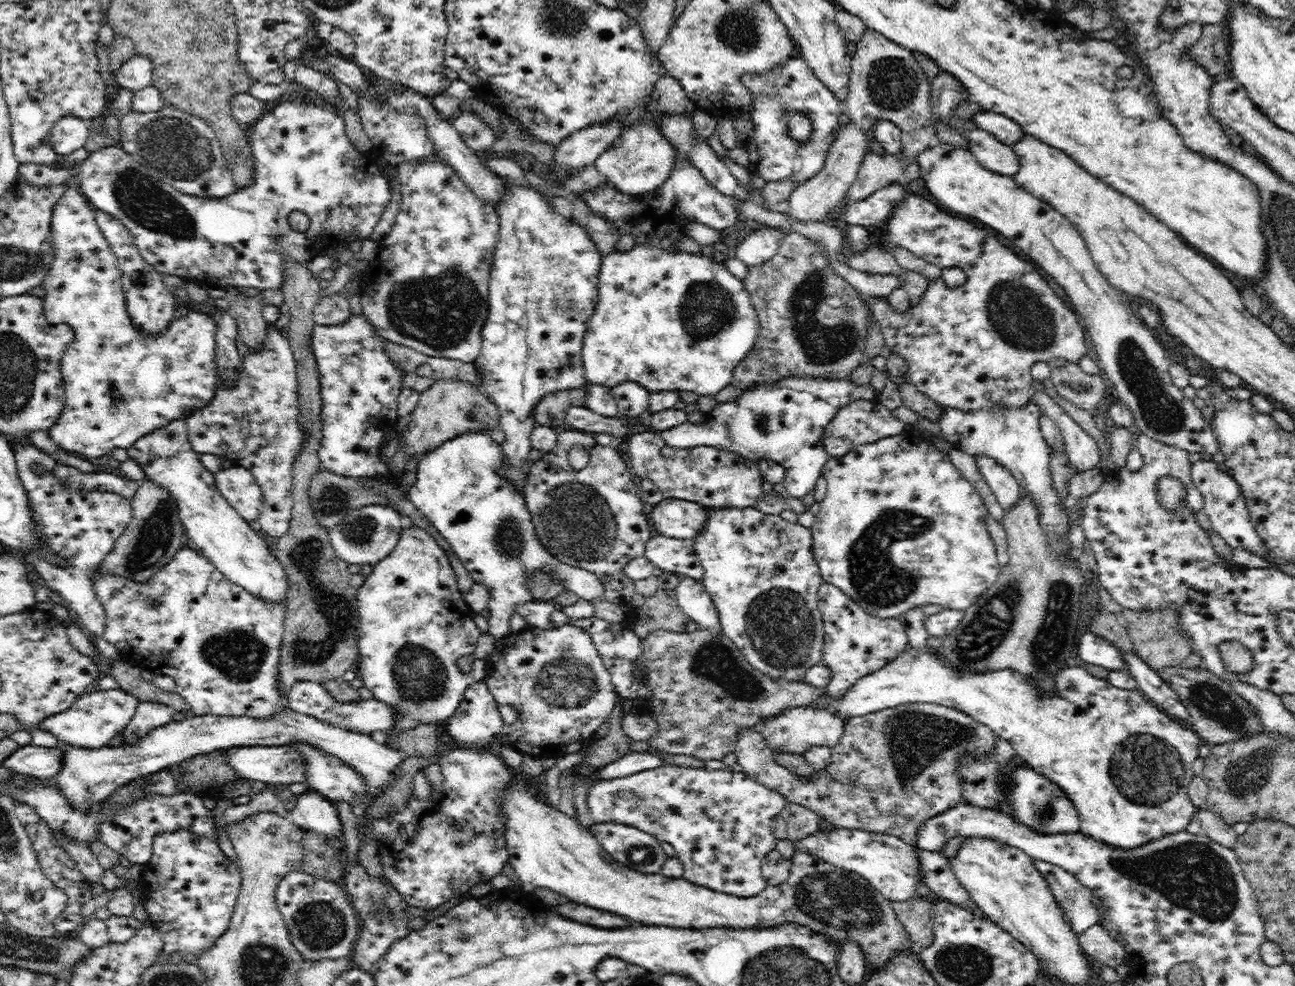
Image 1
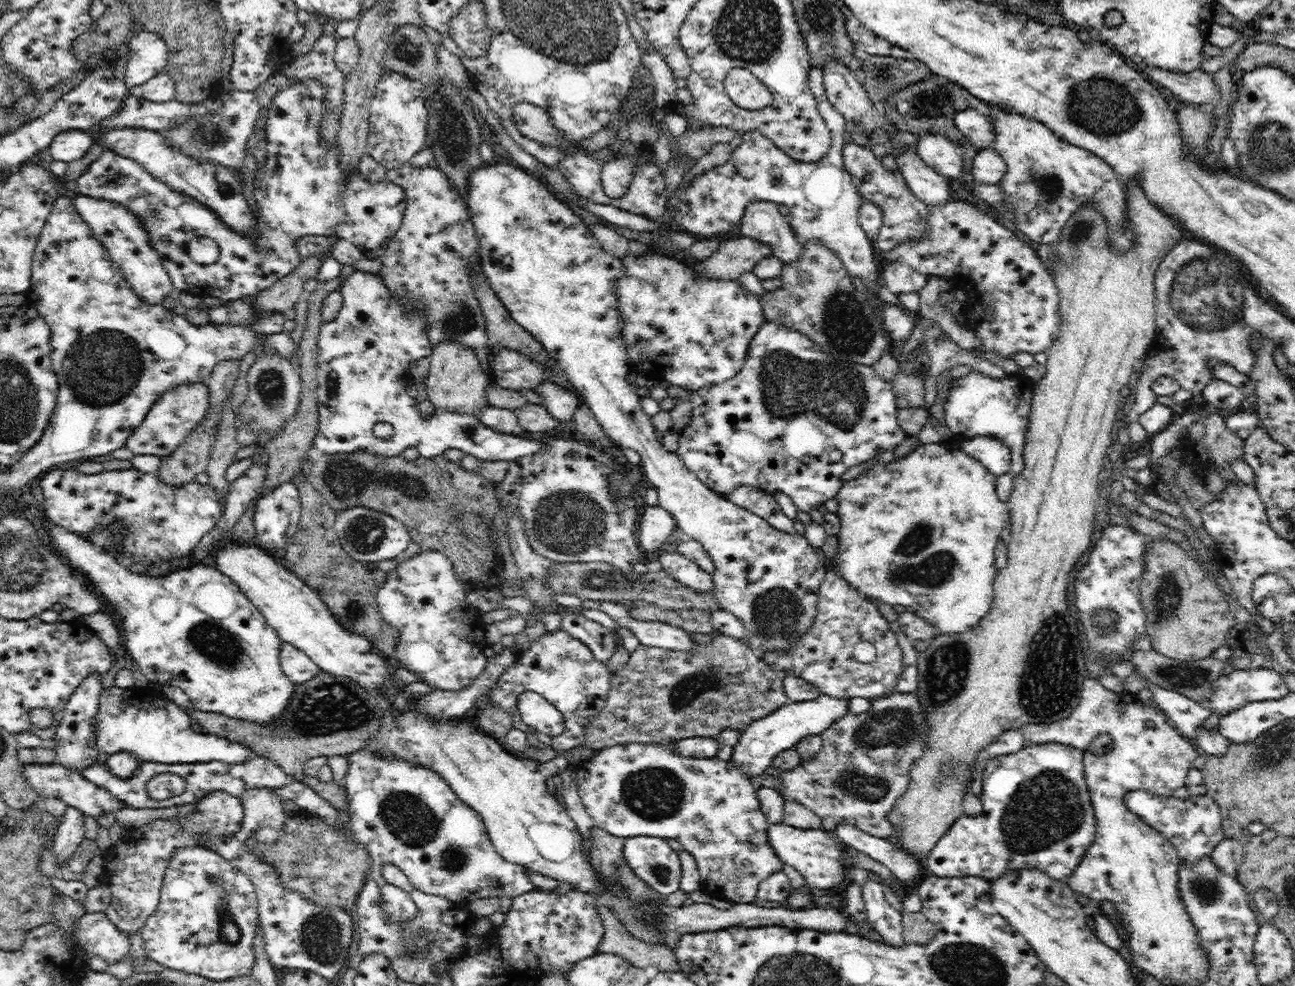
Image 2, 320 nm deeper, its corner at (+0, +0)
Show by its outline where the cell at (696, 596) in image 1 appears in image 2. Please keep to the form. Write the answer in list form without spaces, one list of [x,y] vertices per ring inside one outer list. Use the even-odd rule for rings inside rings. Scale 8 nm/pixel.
[[[662,552],[659,556],[662,569],[678,582],[698,592],[710,591],[713,588],[712,575],[704,572],[693,560],[688,560],[682,553]]]

